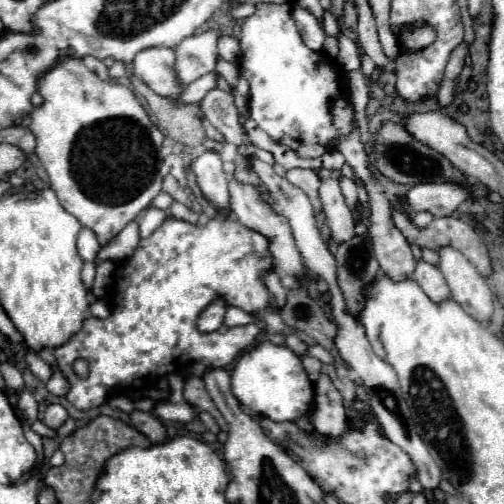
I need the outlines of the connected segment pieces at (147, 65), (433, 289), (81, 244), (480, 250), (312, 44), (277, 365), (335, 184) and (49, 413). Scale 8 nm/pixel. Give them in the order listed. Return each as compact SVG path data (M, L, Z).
M150 47L140 51L132 61L132 73L158 95L176 97L182 91L174 73L174 49Z
M420 259L416 263L416 269L414 269L414 275L412 279L424 289L424 293L432 299L432 301L444 301L450 297L450 289L448 289L448 283L442 275L442 271L432 265L432 263L426 263L424 259Z
M82 229L80 237L78 237L78 253L84 262L95 261L101 246L97 240L95 233L90 229Z
M397 209L392 211L392 217L394 217L396 227L404 233L410 245L420 245L420 247L430 247L430 249L452 245L462 255L466 255L466 259L470 259L484 277L490 275L492 269L490 269L486 245L482 237L476 233L476 229L464 223L462 219L438 217L426 229L418 229L418 227L410 227L410 219Z
M294 9L294 19L296 19L296 25L298 25L298 31L304 39L304 43L312 49L312 51L320 51L322 49L322 43L326 39L326 33L320 25L318 19L314 19L314 15L310 15L310 11L306 9Z
M258 343L240 355L232 369L232 391L240 403L274 421L294 421L314 405L314 385L308 379L300 357L286 345Z
M332 177L322 179L320 199L322 199L326 221L332 229L332 237L336 239L336 243L344 243L352 239L354 237L354 217L352 217L350 207L344 201L340 181Z
M48 405L46 413L44 413L44 425L58 429L66 419L68 419L68 413L62 405Z

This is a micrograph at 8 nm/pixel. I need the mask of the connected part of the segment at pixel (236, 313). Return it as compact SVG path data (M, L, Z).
M228 307L228 309L226 309L224 323L226 323L228 327L248 325L248 323L252 323L252 315L250 315L250 313L246 313L246 311L242 311L242 309L238 309L238 307Z

